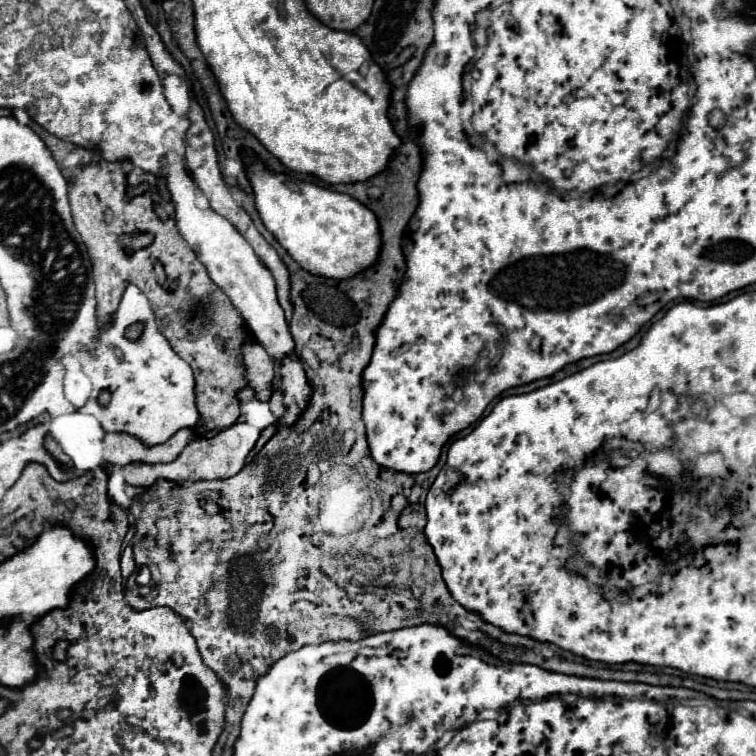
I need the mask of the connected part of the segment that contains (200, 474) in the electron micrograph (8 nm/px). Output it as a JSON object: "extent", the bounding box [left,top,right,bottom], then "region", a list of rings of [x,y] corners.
{"extent":[122,422,260,486],"region":[[[244,422],[222,428],[212,438],[196,434],[174,462],[170,464],[128,464],[122,468],[122,474],[130,486],[152,486],[154,478],[170,478],[174,482],[192,482],[192,480],[202,480],[202,478],[204,480],[230,478],[238,474],[238,470],[242,470],[242,466],[246,464],[244,458],[254,448],[258,436],[260,436],[260,430]]]}

